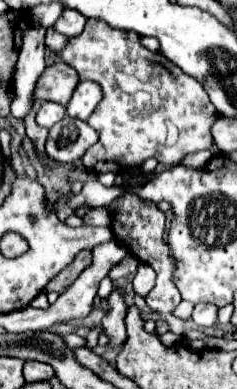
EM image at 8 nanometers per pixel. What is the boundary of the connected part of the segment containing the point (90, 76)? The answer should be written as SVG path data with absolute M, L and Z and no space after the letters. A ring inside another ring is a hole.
M87 20L85 30L83 30L79 36L69 38L67 44L65 44L61 50L57 50L55 54L57 54L63 62L67 62L69 66L73 66L73 68L77 70L77 74L79 74L81 80L93 80L93 82L97 82L97 84L103 88L103 100L101 100L101 104L95 108L95 112L91 114L91 118L87 120L89 126L95 128L95 130L99 132L99 142L97 142L93 148L89 148L89 150L85 152L85 156L81 158L85 168L89 168L89 170L93 170L93 172L115 172L115 174L119 174L119 172L125 172L125 170L129 170L129 168L141 166L147 158L155 158L155 160L157 160L159 164L163 164L163 166L177 166L187 154L193 154L193 152L199 152L199 150L207 150L207 148L211 148L213 138L211 138L209 128L211 128L211 124L217 120L217 110L211 106L211 100L209 100L207 92L203 90L203 86L201 86L193 76L181 72L181 68L177 68L173 62L169 62L163 54L147 50L147 48L141 44L141 40L139 40L139 36L137 36L135 32L117 32L117 28L109 28L109 24L101 24L101 20ZM121 76L125 76L125 78L133 78L133 80L135 80L135 84L133 84L131 90L121 85Z

